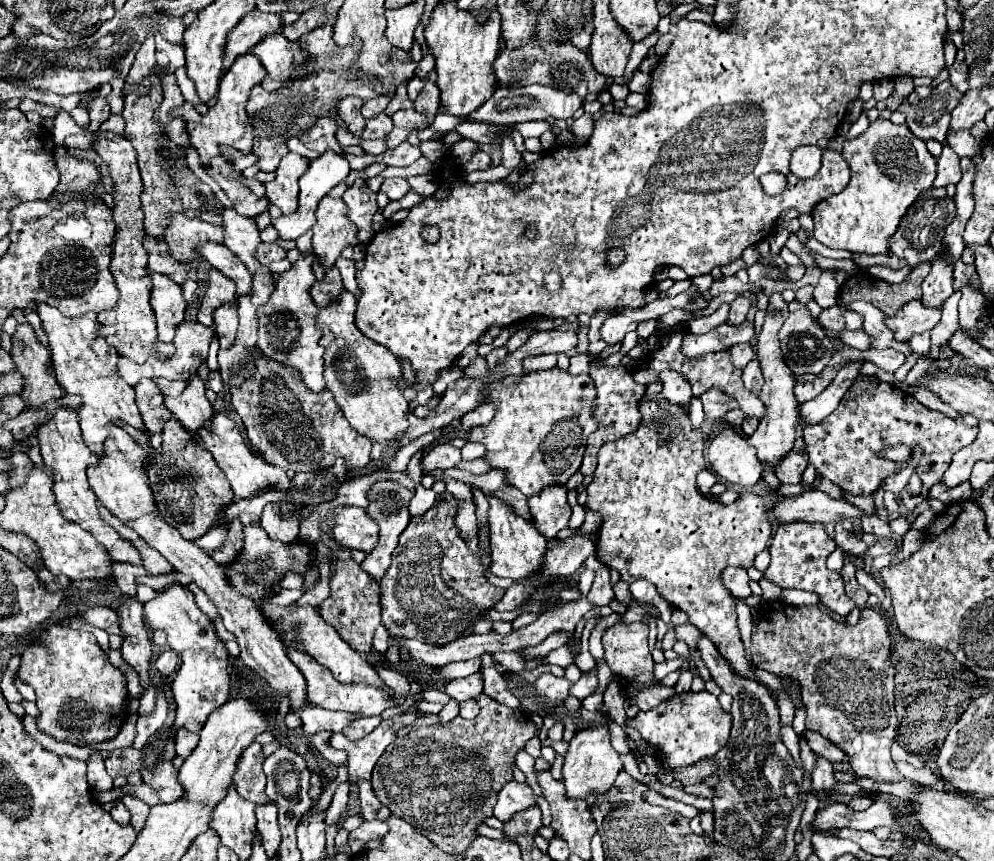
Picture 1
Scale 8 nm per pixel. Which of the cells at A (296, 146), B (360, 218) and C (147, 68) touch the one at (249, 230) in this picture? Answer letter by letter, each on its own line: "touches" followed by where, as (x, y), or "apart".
A: apart
B: apart
C: touches (221, 216)

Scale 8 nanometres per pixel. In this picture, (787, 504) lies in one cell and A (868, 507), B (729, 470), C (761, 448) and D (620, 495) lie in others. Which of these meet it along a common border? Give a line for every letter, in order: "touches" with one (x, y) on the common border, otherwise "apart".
A: touches (855, 506)
B: apart
C: apart
D: touches (771, 516)

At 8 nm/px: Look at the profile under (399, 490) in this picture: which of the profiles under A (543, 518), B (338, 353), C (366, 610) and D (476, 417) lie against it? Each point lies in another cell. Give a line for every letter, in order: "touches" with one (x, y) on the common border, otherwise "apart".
A: apart
B: apart
C: touches (369, 573)
D: apart

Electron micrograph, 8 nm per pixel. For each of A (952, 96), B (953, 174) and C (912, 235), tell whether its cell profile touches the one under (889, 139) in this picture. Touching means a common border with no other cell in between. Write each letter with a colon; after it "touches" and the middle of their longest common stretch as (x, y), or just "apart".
A: touches (913, 133)
B: touches (936, 172)
C: touches (902, 216)

